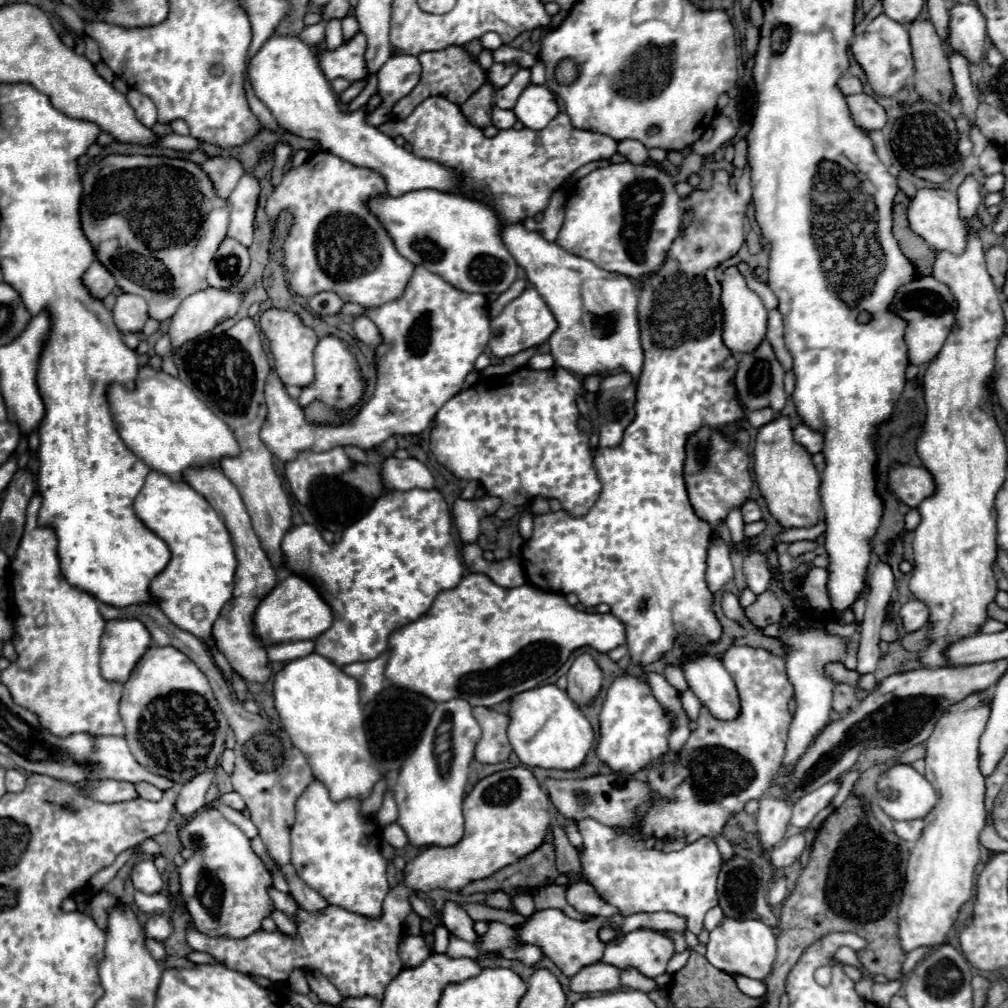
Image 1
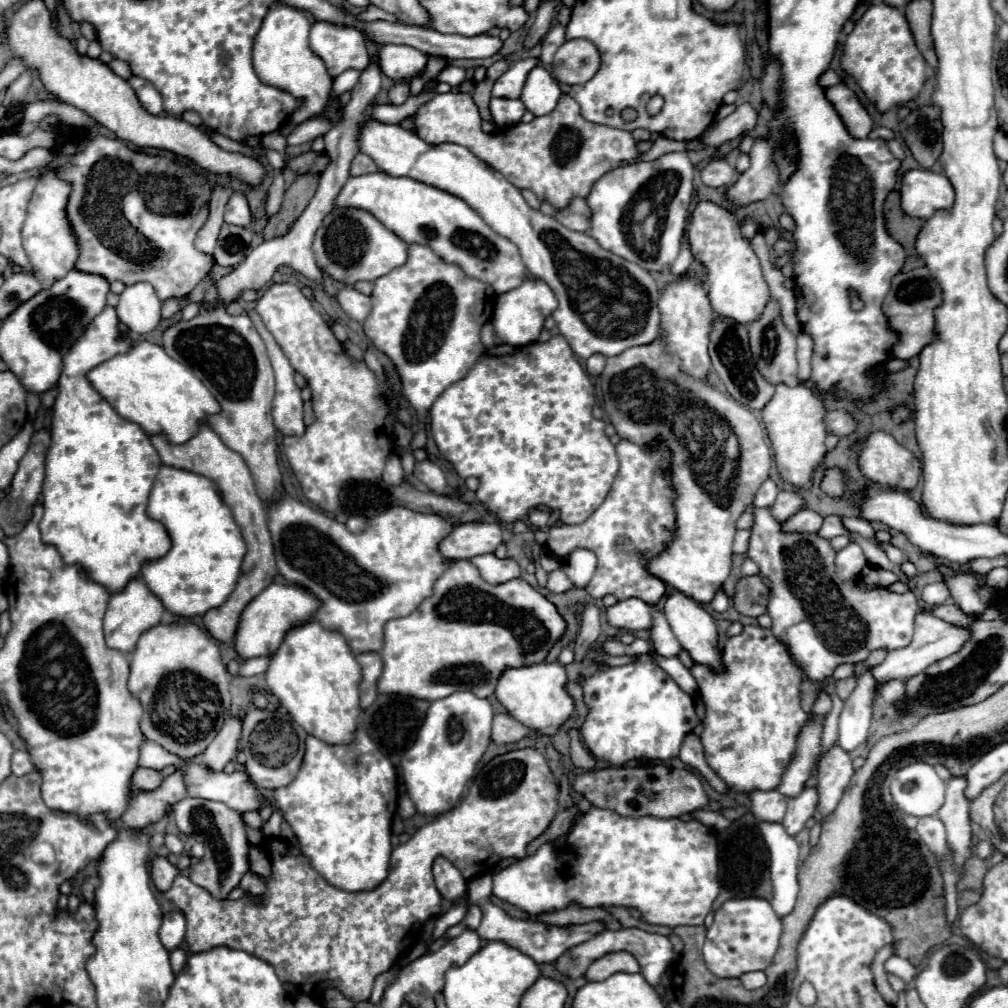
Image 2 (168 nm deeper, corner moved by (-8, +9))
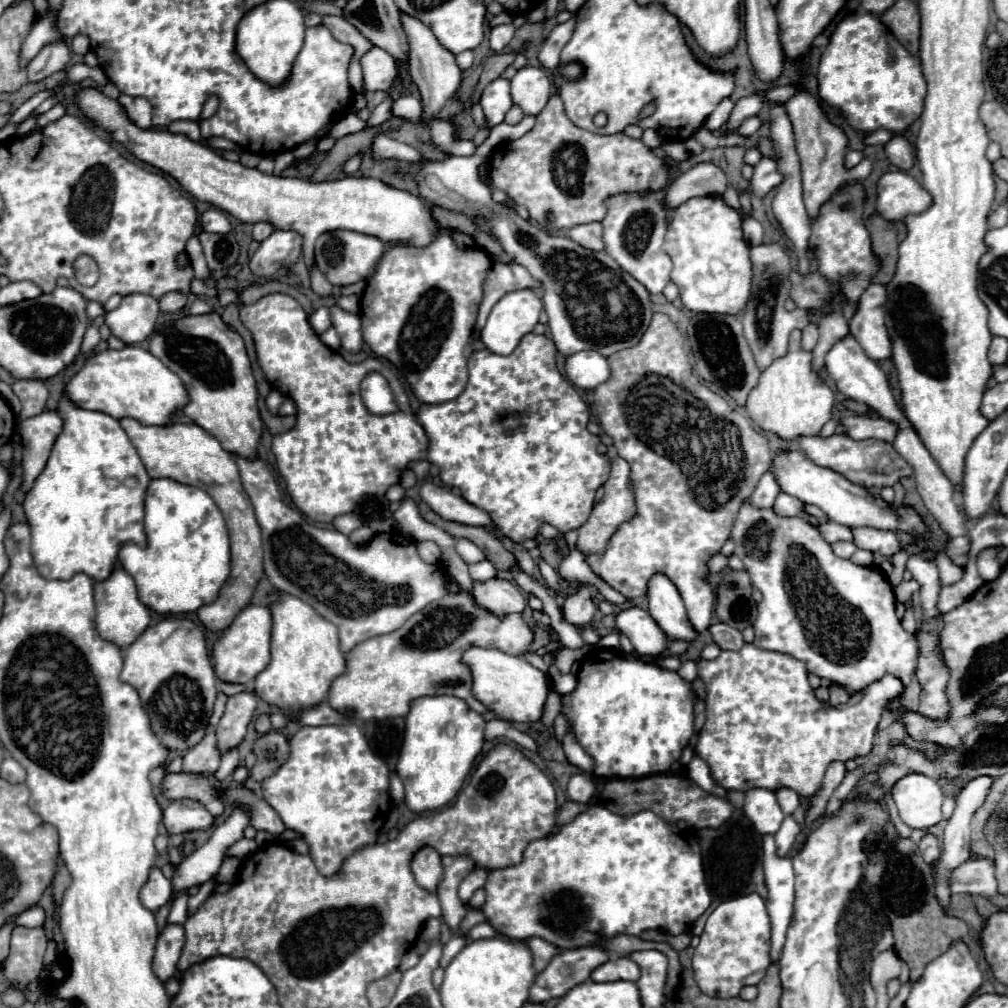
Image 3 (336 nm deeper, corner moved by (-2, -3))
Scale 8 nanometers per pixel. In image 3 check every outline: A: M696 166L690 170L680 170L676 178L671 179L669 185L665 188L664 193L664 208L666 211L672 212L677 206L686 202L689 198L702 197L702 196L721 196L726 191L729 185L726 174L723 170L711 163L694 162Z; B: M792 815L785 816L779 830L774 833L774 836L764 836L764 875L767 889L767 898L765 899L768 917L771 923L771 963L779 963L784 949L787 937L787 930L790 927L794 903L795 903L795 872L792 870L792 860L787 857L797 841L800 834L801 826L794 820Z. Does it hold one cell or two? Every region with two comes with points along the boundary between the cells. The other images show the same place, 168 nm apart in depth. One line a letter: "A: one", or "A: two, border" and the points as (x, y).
A: one
B: two, border (774, 836), (776, 853), (786, 857)

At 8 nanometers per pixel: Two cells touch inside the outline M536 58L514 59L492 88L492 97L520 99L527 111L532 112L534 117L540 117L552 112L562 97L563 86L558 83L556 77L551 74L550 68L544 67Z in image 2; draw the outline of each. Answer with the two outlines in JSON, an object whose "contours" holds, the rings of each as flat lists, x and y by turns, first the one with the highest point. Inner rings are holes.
{"contours":[[[532,57,512,60,508,71,504,72,493,85,492,97,520,99,528,73,540,65,538,61,539,59]],[[540,64,528,73,520,101,534,117,544,116,556,108,563,90,562,84,551,74,550,68]]]}

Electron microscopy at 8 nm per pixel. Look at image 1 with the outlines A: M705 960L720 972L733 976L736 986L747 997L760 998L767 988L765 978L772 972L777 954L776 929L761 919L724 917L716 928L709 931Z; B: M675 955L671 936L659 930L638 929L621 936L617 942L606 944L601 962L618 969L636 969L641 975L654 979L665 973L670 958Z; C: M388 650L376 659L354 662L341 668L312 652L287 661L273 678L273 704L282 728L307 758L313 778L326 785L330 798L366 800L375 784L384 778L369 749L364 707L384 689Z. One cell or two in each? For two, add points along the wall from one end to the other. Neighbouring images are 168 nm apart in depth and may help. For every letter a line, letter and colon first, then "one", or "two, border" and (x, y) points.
A: two, border (733, 976), (742, 974), (763, 981)
B: one
C: two, border (343, 668), (347, 674), (353, 676), (357, 681), (359, 700), (363, 707)

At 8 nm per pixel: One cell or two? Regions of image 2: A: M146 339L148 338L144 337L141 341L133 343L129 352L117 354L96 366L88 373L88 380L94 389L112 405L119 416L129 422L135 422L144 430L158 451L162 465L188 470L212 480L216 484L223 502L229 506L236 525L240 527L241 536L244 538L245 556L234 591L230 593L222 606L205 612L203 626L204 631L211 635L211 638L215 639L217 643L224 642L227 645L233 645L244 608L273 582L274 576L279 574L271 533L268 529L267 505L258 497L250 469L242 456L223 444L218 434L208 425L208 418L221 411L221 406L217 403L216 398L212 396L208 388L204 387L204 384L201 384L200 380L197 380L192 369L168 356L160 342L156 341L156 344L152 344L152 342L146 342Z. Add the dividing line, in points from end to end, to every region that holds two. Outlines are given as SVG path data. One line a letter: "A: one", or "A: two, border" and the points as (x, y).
A: two, border (207, 425), (205, 424), (188, 441), (181, 444), (170, 443), (161, 434), (150, 437)

